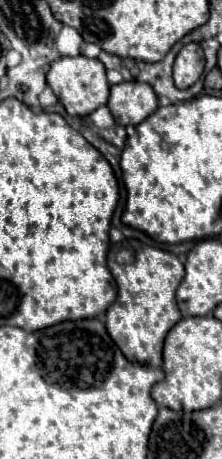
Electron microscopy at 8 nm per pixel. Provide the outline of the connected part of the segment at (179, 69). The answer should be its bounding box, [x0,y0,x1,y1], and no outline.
[173,44,205,88]

